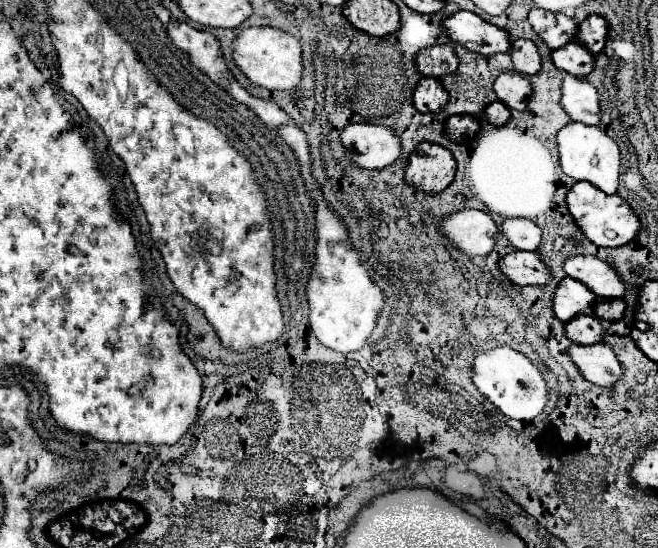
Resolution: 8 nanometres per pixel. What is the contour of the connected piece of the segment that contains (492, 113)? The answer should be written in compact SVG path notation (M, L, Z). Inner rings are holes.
M491 103L491 105L487 105L487 109L483 111L483 117L485 117L485 121L489 121L491 125L503 125L503 123L507 123L507 119L509 119L509 111L507 111L507 107L503 107L501 103Z

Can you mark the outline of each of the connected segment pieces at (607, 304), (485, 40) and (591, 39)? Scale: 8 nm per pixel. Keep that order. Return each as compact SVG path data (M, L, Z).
M597 297L593 303L593 313L605 321L621 319L623 311L625 311L625 303L621 299L599 299Z
M457 11L451 17L445 17L441 29L449 41L481 55L493 55L499 51L507 53L511 45L509 35L503 29L489 25L471 11Z
M589 15L579 27L577 27L577 41L593 55L597 55L603 47L605 41L609 37L609 27L607 21L597 17L597 15Z

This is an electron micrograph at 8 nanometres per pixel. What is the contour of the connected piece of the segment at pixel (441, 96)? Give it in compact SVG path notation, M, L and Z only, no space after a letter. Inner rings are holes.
M423 77L417 85L417 89L413 91L413 107L419 113L439 113L443 109L443 105L447 103L449 95L443 89L441 83L435 83L439 79L433 77Z

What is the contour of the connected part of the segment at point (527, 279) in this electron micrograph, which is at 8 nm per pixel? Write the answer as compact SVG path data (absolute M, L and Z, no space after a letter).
M515 251L499 259L499 269L513 285L543 285L549 281L549 271L539 263L535 251Z

